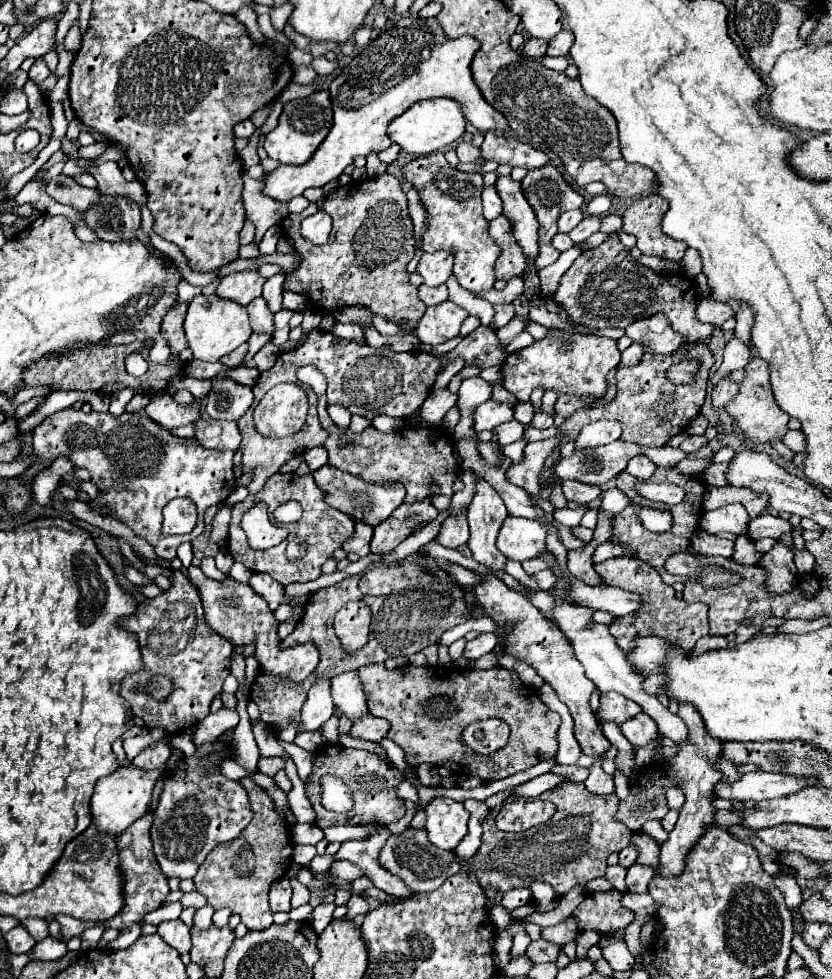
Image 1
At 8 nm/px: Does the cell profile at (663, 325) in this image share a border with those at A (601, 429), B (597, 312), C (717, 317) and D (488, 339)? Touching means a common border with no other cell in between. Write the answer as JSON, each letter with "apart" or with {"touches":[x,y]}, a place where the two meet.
{"A":"apart","B":{"touches":[669,322]},"C":"apart","D":"apart"}

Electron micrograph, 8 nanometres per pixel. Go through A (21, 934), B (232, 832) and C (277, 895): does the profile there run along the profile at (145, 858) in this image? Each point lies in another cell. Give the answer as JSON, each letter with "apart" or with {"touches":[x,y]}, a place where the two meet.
{"A":"apart","B":{"touches":[154,809]},"C":"apart"}

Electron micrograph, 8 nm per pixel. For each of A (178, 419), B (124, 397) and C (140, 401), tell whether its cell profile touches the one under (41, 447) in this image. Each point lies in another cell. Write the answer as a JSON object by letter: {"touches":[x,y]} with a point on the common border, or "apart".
{"A":{"touches":[155,421]},"B":{"touches":[114,415]},"C":{"touches":[134,412]}}

